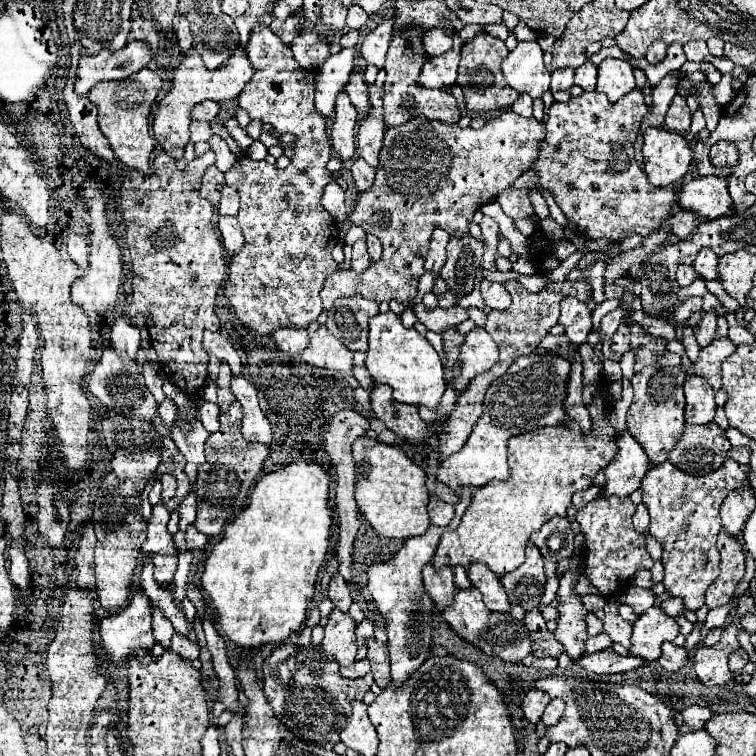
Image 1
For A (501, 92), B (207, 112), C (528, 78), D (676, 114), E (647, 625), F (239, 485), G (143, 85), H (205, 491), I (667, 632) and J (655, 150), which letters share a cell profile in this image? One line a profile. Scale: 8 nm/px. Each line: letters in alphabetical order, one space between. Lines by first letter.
A
B
C
D
E I
F H
G
J

